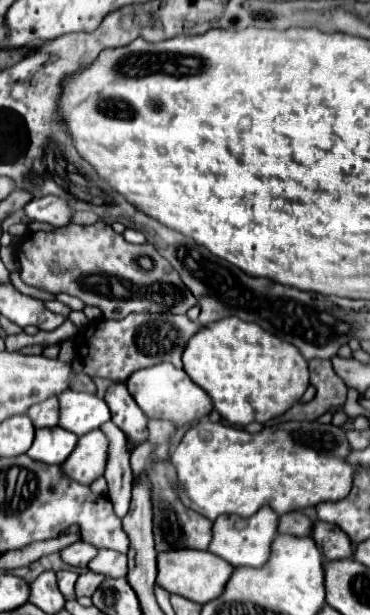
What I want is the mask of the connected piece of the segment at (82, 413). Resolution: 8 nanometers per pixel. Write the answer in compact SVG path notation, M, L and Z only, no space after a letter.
M65 390L63 394L59 394L59 404L61 404L59 426L63 426L65 430L69 430L77 436L83 436L83 434L99 428L103 422L107 422L111 418L105 400L101 400L93 394Z

